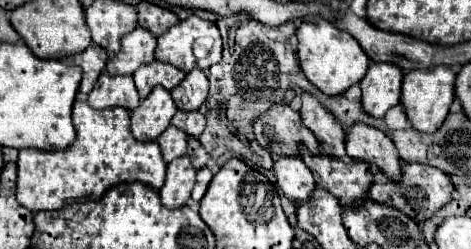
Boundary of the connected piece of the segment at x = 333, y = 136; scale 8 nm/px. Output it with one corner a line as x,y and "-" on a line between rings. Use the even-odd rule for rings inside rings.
309,92
299,94
303,100
301,118
305,126
315,134
321,144
321,150
335,158
347,158
345,154
345,130
337,124
335,116

